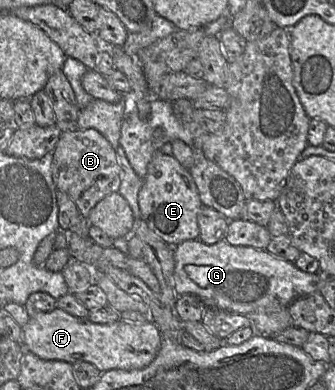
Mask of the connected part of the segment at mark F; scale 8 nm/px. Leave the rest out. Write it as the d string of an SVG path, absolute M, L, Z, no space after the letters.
M55 308L30 317L22 327L22 346L43 360L59 360L71 364L85 361L92 363L101 373L112 370L138 370L147 367L156 357L161 346L162 334L158 326L148 320L144 323L130 323L117 320L97 324L88 318L70 315Z

